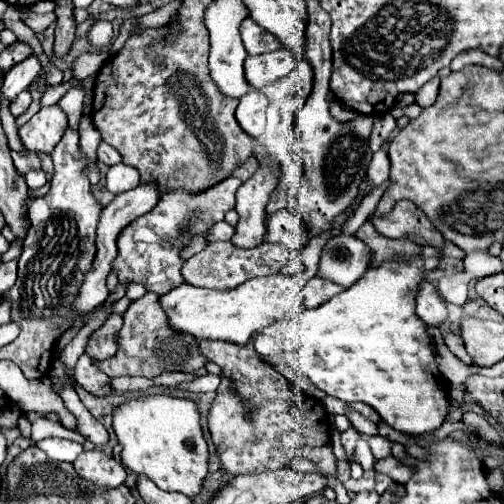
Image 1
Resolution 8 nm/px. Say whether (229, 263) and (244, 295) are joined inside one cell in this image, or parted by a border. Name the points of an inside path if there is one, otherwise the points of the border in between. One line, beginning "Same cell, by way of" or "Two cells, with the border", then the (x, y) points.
Two cells, with the border (184, 283), (192, 284), (199, 288), (227, 291), (238, 288), (247, 280), (274, 276), (279, 273)

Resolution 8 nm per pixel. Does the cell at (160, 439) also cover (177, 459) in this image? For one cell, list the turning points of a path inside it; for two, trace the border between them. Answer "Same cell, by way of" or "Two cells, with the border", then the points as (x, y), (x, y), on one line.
Same cell, by way of (165, 450)

